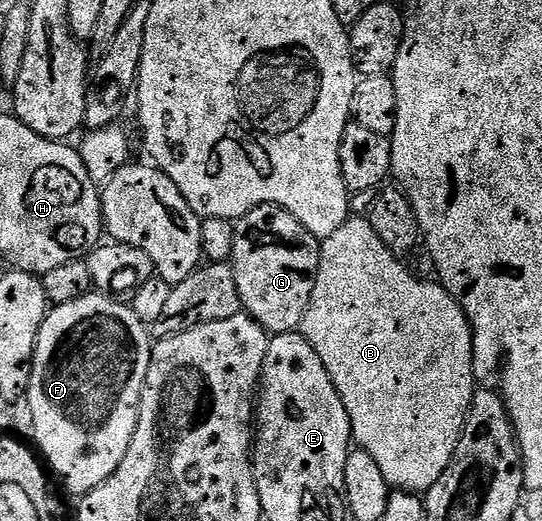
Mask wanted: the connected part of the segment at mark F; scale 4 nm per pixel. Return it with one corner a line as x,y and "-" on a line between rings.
90,291
85,296
75,299
73,302
53,305
46,312
43,323
39,327
37,342
33,348
33,370
31,371
29,391
27,394
29,417
33,420
33,437
37,440
38,445
36,445
36,448
43,458
44,464
52,472
54,469
61,476
62,483
71,492
77,493
76,495
90,493
92,489
99,487
99,483
106,481
119,467
119,463
123,463
123,459
127,455
127,447
131,447
131,439
135,435
135,427
139,419
141,396
143,395
143,387
145,386
147,371
151,363
151,355
153,354
153,345
151,344
151,340
149,341
148,331
145,330
148,329
146,322
138,318
128,304
120,305
119,302
112,301
111,298
104,297
103,294
97,292

